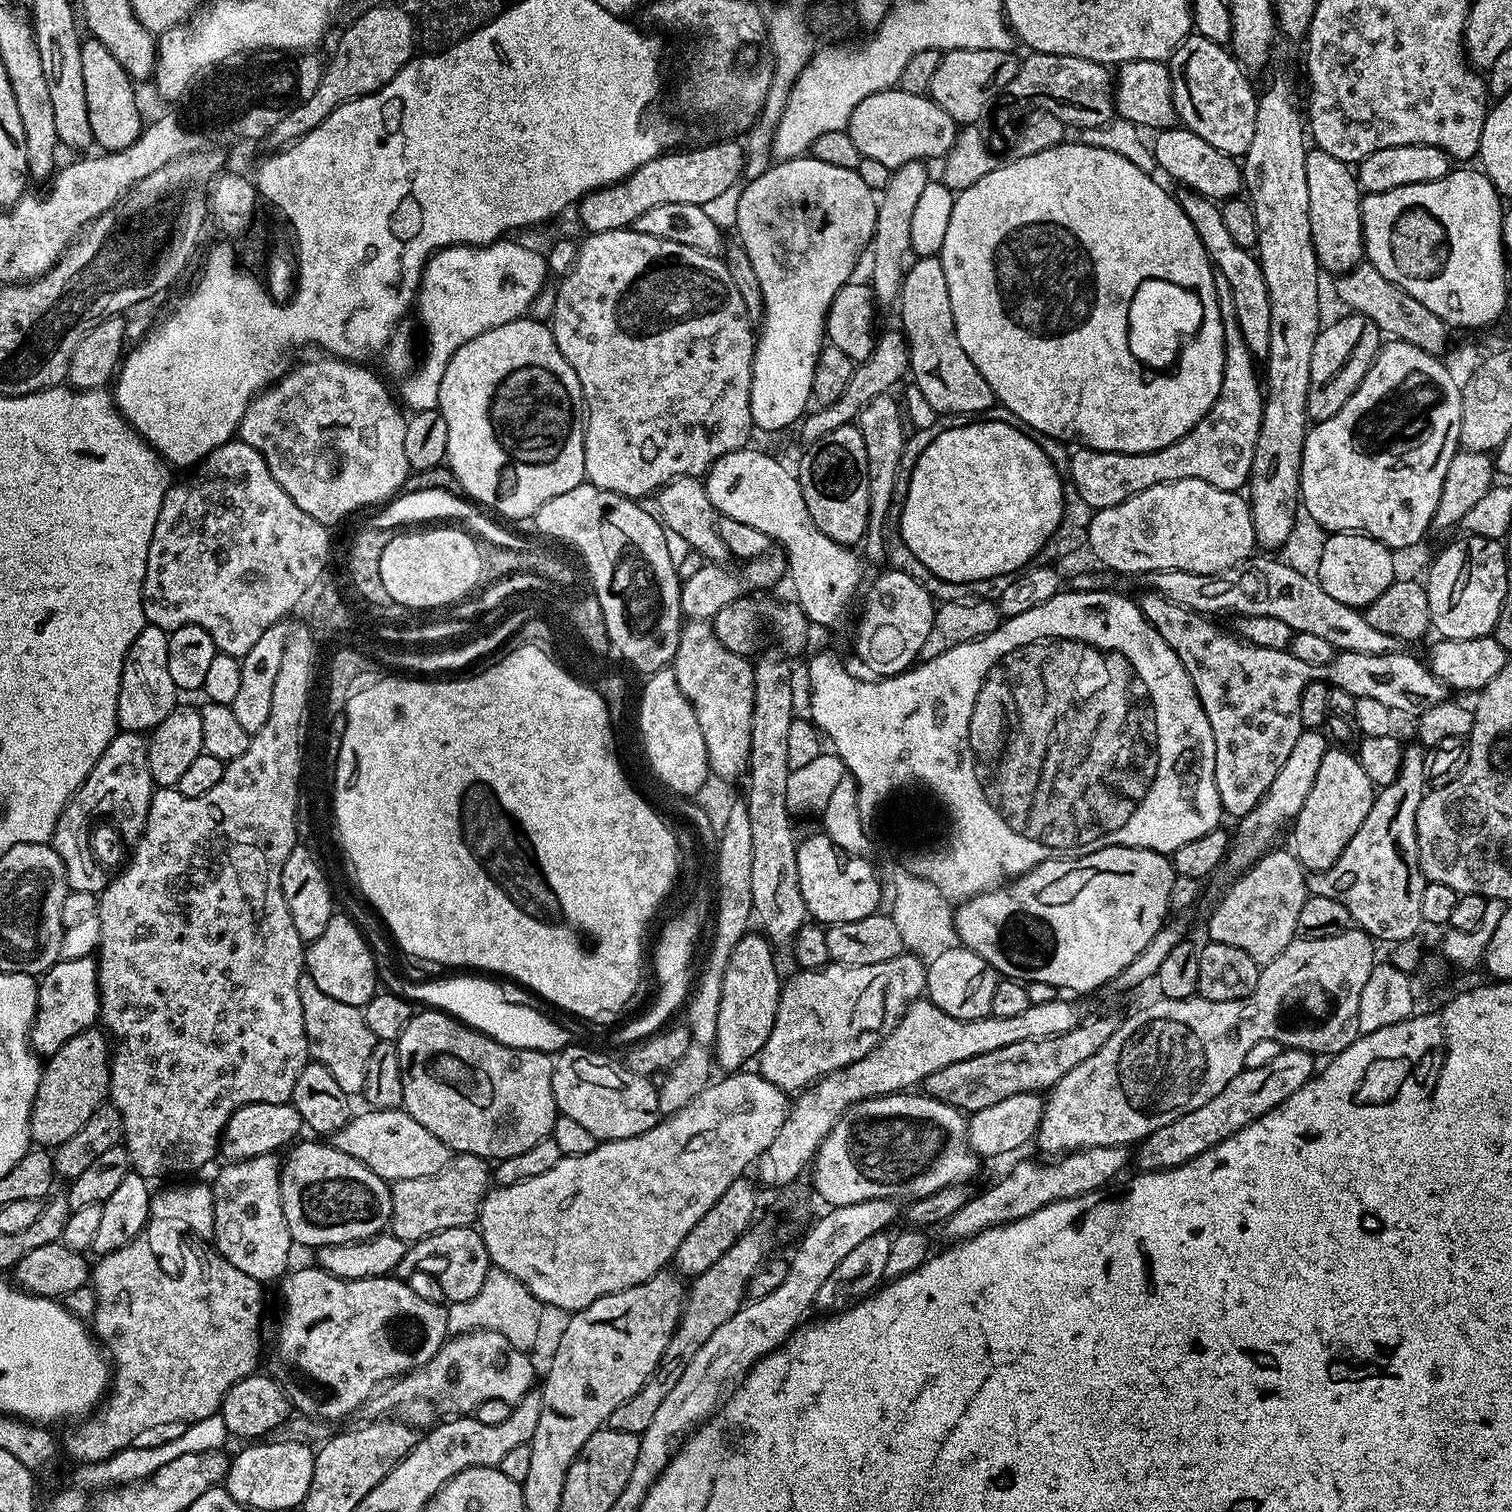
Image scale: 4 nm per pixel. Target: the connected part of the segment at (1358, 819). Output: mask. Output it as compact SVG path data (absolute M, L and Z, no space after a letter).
M1329 747L1326 758L1322 758L1318 766L1314 786L1310 786L1306 802L1302 802L1302 810L1298 810L1290 825L1291 851L1308 872L1321 872L1338 862L1338 854L1342 854L1350 838L1358 834L1358 826L1366 822L1366 814L1370 814L1370 806L1376 797L1377 789L1370 778L1366 778L1366 770L1362 770L1359 759L1344 748L1347 747Z

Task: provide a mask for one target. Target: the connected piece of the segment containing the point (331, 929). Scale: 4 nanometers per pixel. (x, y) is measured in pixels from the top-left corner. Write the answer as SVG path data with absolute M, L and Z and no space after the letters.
M333 914L330 922L326 922L326 930L318 934L304 949L304 967L306 975L314 978L314 986L322 990L322 994L330 994L334 1002L346 1002L346 1006L354 1006L363 1009L370 998L374 998L378 991L377 957L373 953L372 946L366 939L365 933L359 923L352 916L340 916Z

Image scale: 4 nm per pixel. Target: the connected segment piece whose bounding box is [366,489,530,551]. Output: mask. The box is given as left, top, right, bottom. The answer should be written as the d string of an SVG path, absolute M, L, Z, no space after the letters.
M430 489L422 490L420 492L404 492L397 495L392 501L389 501L384 507L381 507L378 514L372 515L369 520L366 520L367 527L374 529L386 529L388 531L396 530L398 526L412 526L414 522L422 522L421 524L430 524L433 522L444 522L448 518L452 518L454 522L461 522L467 524L469 531L474 533L477 537L482 536L486 541L496 544L498 548L518 549L520 551L527 551L530 544L520 536L501 528L500 525L490 520L483 511L468 501L465 497L460 498L457 493L445 491L444 489Z

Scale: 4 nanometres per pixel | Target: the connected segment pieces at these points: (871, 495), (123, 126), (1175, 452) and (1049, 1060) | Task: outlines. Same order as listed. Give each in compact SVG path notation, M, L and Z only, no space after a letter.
M889 394L874 398L867 404L858 417L858 427L862 434L862 442L866 442L866 458L868 459L868 530L862 548L868 551L872 560L883 561L886 556L887 511L897 499L895 483L897 481L899 462L902 458L906 439L906 420L902 415L902 404L895 395Z
M91 38L81 39L82 83L86 85L86 114L90 114L92 139L105 152L117 152L130 146L145 131L146 123L140 117L136 105L136 88L132 77L126 74L122 62L102 46L102 42Z
M1219 275L1216 278L1216 293L1220 299L1224 327L1224 373L1222 390L1218 390L1214 406L1210 406L1206 418L1202 418L1194 430L1162 450L1130 454L1077 447L1072 456L1070 483L1092 509L1118 506L1118 502L1126 502L1126 498L1134 498L1134 494L1142 494L1142 490L1150 490L1150 486L1166 482L1201 480L1227 492L1240 492L1247 485L1248 477L1252 475L1254 450L1264 413L1262 380L1256 377L1257 361L1249 352L1236 321L1230 286L1226 278Z
M1096 1016L1093 1020L1085 1019L1074 1030L1066 1030L1066 1034L1047 1036L1026 1042L1013 1042L1010 1046L1002 1046L998 1050L990 1050L990 1054L978 1054L974 1058L966 1058L962 1062L950 1062L950 1066L942 1066L942 1070L934 1070L924 1079L923 1095L933 1096L935 1100L946 1102L959 1108L965 1114L978 1110L986 1110L986 1106L994 1106L1005 1098L1014 1098L1014 1094L1047 1093L1074 1066L1086 1062L1093 1054L1098 1054L1106 1042L1118 1030L1121 1017Z

